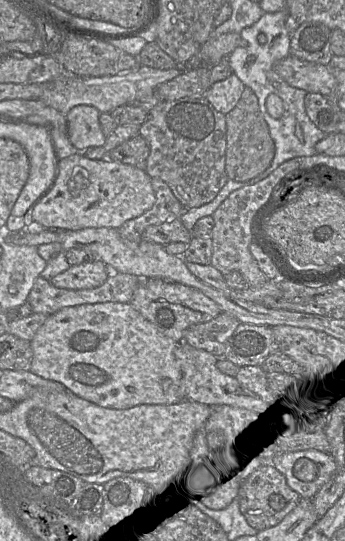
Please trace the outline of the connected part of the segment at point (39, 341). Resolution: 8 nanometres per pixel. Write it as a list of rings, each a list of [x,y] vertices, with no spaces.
[[[130,303],[82,304],[62,308],[50,315],[30,341],[33,359],[30,371],[56,381],[75,395],[109,409],[139,405],[171,405],[182,398],[182,373],[175,357],[177,342],[165,336]]]

